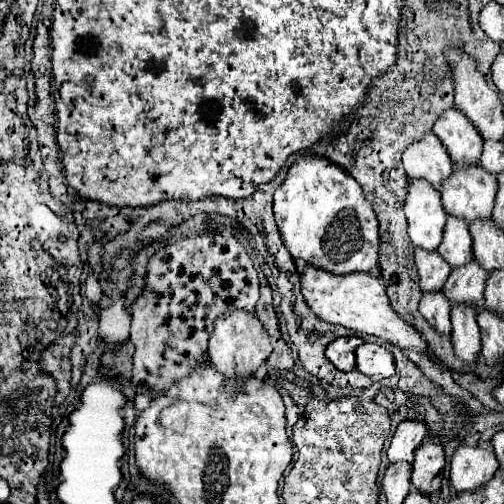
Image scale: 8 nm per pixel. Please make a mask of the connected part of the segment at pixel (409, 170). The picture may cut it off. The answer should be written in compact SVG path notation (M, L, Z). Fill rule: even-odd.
M426 134L420 142L406 148L402 154L406 178L424 178L434 190L442 190L442 182L452 176L452 160L442 142L434 134Z

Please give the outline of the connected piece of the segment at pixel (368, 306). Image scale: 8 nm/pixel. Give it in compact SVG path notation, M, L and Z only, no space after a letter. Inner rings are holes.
M306 264L304 272L300 276L300 284L302 284L302 296L304 296L306 304L322 320L326 320L330 324L340 324L340 326L358 330L362 334L378 336L378 338L382 338L382 340L386 340L398 348L406 348L406 350L412 350L418 354L426 354L424 338L420 338L420 334L390 308L386 288L380 282L380 278L364 274L364 272L352 272L352 274L336 276L336 274L328 274L326 270L320 270L316 266Z

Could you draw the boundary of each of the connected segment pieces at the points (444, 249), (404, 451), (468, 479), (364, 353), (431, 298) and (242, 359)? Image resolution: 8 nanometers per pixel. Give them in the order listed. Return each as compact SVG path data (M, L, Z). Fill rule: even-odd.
M448 218L444 228L442 244L438 246L438 254L454 268L454 266L466 266L472 256L472 238L468 232L468 226L464 226L458 218Z
M416 420L400 422L394 436L392 436L390 448L386 452L388 462L390 464L402 462L402 460L412 462L414 460L414 450L422 444L424 438L426 438L426 426L422 422L416 422Z
M462 444L450 462L450 482L458 494L476 492L498 470L498 460L490 448L470 448Z
M364 342L356 350L356 370L370 376L372 380L390 378L394 376L394 358L386 346Z
M442 292L424 294L418 310L428 320L428 324L432 324L438 330L438 334L450 336L450 304Z
M242 310L232 312L226 318L218 318L214 324L214 332L210 338L208 358L216 366L216 370L228 380L246 380L250 378L262 362L272 354L272 344L268 334L264 332L256 314L246 314Z

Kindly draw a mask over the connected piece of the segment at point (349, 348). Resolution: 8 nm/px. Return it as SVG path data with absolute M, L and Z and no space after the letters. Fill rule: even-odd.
M336 338L328 344L326 348L326 356L330 358L330 362L342 370L342 372L350 372L354 368L354 350L364 342L364 338Z

